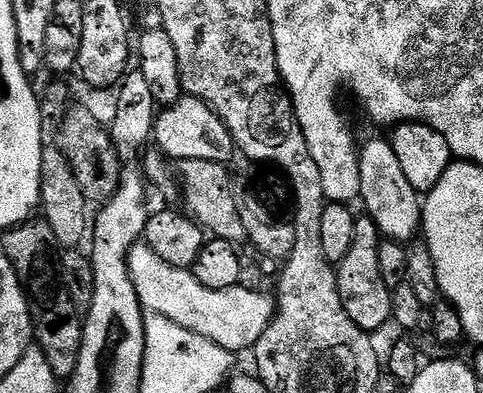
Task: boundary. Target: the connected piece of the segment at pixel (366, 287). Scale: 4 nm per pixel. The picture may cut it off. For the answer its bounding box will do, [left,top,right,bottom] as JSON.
[335,216,392,332]

